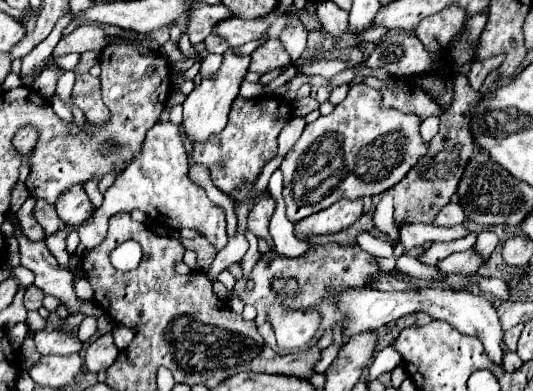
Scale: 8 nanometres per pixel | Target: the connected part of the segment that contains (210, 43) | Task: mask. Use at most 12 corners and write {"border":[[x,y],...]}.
{"border":[[216,34],[204,40],[208,52],[224,54],[230,48],[222,36]]}

